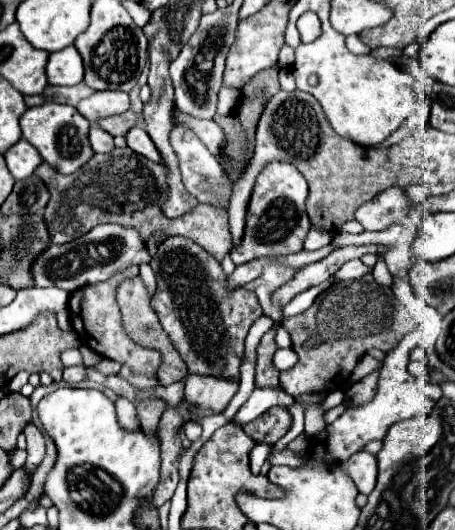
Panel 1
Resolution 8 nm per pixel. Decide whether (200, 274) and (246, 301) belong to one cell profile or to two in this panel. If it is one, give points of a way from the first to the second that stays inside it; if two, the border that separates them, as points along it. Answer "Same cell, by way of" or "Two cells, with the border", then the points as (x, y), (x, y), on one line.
Same cell, by way of (233, 301)

